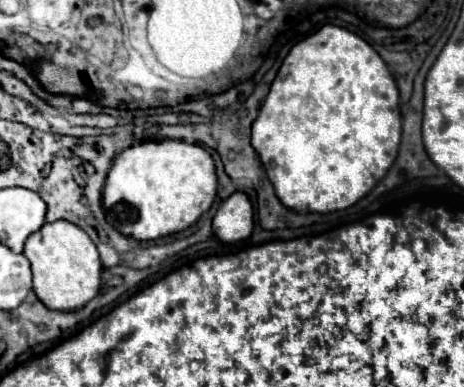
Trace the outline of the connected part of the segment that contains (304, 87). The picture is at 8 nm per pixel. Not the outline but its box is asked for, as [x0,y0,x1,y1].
[251,25,399,213]

